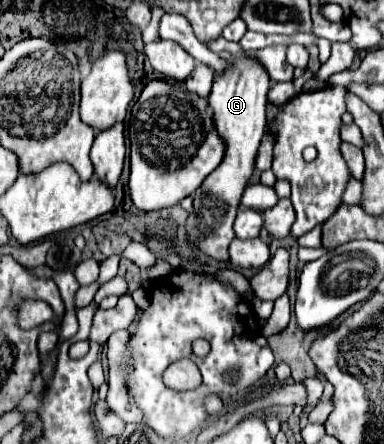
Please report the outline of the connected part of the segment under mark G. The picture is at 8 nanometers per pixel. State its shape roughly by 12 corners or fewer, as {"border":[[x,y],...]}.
{"border":[[239,55],[209,93],[227,149],[187,239],[229,261],[239,199],[267,131],[271,79]]}

